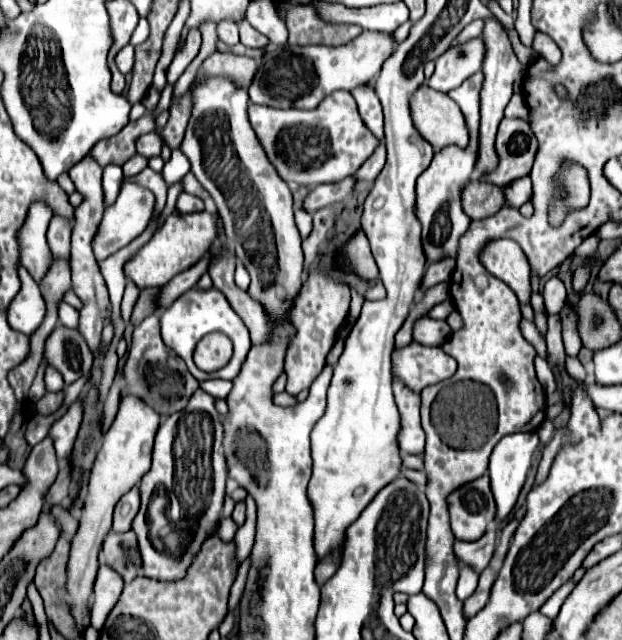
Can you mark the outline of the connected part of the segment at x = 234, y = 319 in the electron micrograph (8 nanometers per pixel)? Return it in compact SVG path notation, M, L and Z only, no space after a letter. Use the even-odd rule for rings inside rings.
M191 288L189 292L185 292L183 296L179 296L163 314L161 314L161 336L163 336L163 342L177 354L185 360L189 372L199 380L213 380L213 378L221 378L221 380L235 380L245 358L247 358L247 352L251 348L251 342L249 342L249 332L245 328L245 324L241 324L241 318L233 312L233 308L229 308L229 302L225 300L225 296L221 296L221 292L217 292L215 288L209 288L209 290L201 290L201 288ZM209 332L223 332L231 338L233 342L233 358L231 362L217 370L217 372L211 372L211 374L205 374L201 370L197 370L197 366L193 364L193 348L195 344Z

